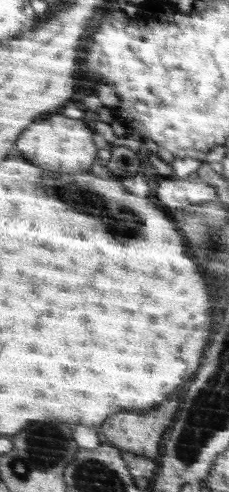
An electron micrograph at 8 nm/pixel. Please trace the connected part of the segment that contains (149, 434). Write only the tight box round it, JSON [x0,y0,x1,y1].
[102,392,178,459]

